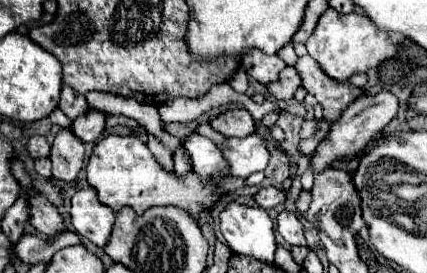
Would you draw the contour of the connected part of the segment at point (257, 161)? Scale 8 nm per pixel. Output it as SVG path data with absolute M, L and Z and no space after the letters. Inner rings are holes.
M250 134L246 138L228 138L224 144L220 144L220 150L230 164L230 172L240 178L262 172L270 162L270 152L258 134Z

